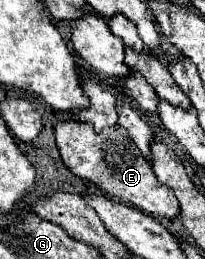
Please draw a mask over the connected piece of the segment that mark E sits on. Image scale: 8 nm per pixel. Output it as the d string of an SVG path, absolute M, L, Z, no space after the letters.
M68 120L56 124L54 138L62 162L76 176L94 182L106 194L118 198L120 202L126 202L128 206L142 208L152 216L174 218L178 214L178 200L174 192L158 182L150 162L140 154L140 150L134 146L134 142L126 134L126 130L122 130L122 126L108 126L96 134L90 122Z

